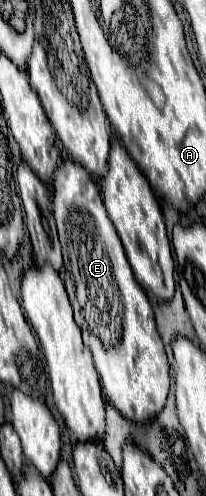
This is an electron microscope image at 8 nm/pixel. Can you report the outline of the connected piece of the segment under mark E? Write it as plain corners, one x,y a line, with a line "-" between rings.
66,158
60,162
54,174
54,218
58,226
58,236
62,242
64,254
64,284
74,308
74,320
82,330
82,340
90,348
94,366
100,376
104,398
126,418
138,424
152,420
156,414
162,412
168,396
170,376
168,376
168,358
160,340
160,334
154,324
154,312
150,306
148,296
134,280
134,274
128,266
122,242
106,214
102,204
102,196
92,182
90,174
80,168
80,164

